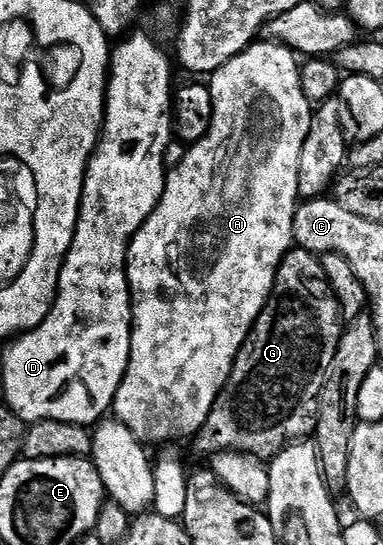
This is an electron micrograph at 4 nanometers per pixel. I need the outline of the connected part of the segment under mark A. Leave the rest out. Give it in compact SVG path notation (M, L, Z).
M254 42L240 52L231 62L227 62L208 81L215 114L211 126L203 138L188 145L179 166L168 169L165 177L165 189L155 206L155 210L143 222L143 226L133 236L129 252L125 255L125 273L129 283L129 302L133 305L133 333L131 334L131 354L129 365L123 374L123 382L113 399L112 415L135 438L146 446L161 444L164 440L173 440L176 436L196 437L198 430L207 422L219 394L225 389L227 378L233 369L239 350L245 345L254 322L265 309L273 295L277 267L294 247L293 227L299 203L299 158L303 154L303 142L307 142L307 130L311 130L311 118L315 108L310 104L307 94L303 94L301 69L298 57L292 48L272 42Z

